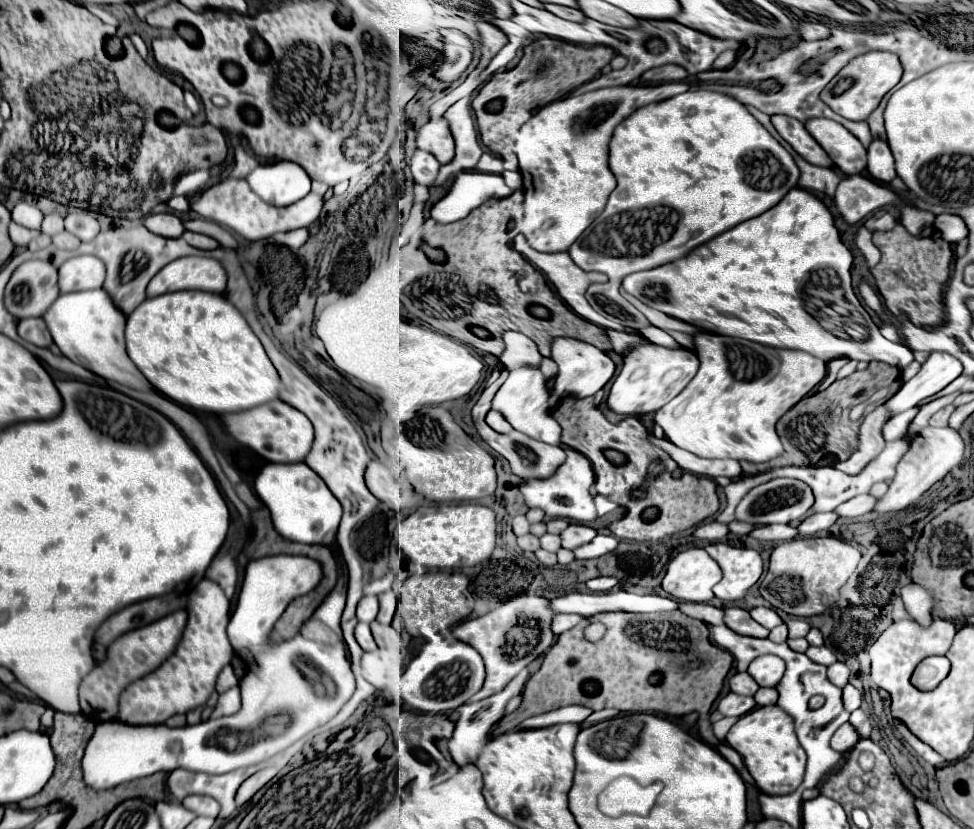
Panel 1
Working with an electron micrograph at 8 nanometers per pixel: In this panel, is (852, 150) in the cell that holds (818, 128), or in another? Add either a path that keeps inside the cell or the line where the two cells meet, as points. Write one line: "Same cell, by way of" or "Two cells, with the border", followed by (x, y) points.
Same cell, by way of (838, 146)

